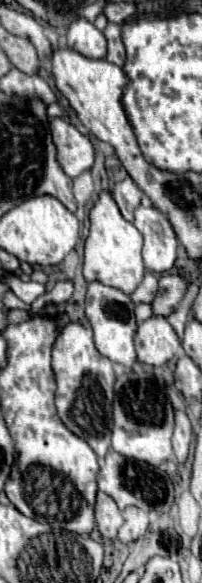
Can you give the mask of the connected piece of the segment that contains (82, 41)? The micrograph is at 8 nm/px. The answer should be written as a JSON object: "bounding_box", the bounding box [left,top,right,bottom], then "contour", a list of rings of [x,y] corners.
{"bounding_box":[68,18,106,58],"contour":[[[78,18],[70,24],[68,46],[86,58],[106,58],[106,38],[86,18]]]}

